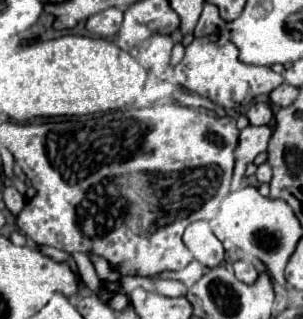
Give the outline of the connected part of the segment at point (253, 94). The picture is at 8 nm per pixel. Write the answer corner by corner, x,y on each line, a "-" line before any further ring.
229,32
209,34
203,38
195,38
187,48
183,60
175,66
175,78
189,90
213,100
215,104
223,108
237,108
237,106
249,106
261,96
267,98
275,86
287,84
285,78
267,68
267,66
253,66
239,60
239,50
235,50
235,44
229,38

